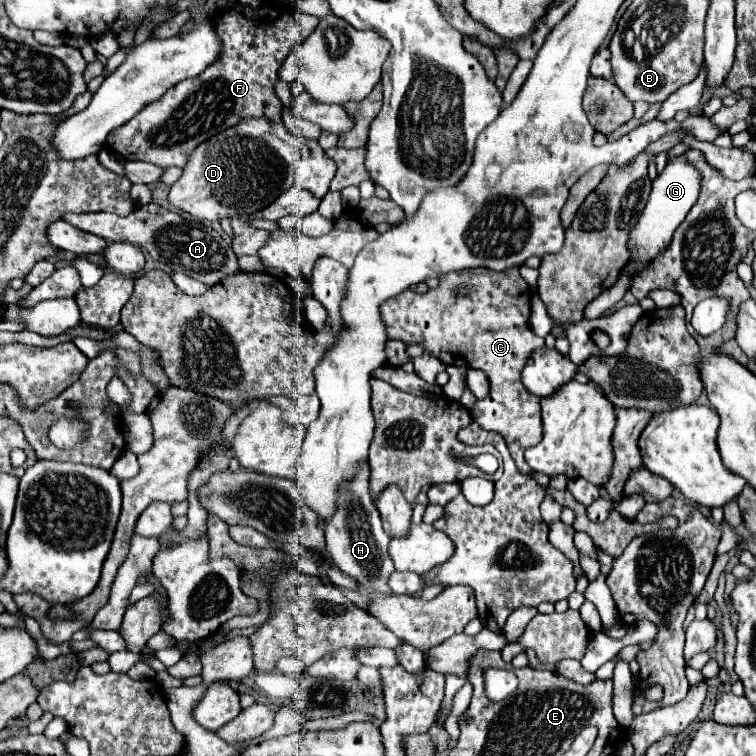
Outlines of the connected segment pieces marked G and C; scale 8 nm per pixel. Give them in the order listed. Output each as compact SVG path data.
M678 154L668 160L662 174L658 174L658 178L652 182L650 198L642 210L638 224L630 230L630 236L628 236L630 258L628 258L624 272L628 272L630 278L634 278L642 270L650 268L652 262L670 246L674 228L678 228L678 224L686 218L688 210L696 204L696 200L700 196L700 188L702 188L700 180L702 180L702 176L696 170L696 166L692 166L684 154Z
M470 268L470 270L450 272L440 278L438 288L434 290L428 290L424 294L418 294L414 290L404 290L402 294L386 300L380 306L380 316L390 340L400 340L404 344L420 344L424 346L426 354L438 358L446 366L452 364L460 368L478 368L488 376L490 394L488 398L478 400L474 404L472 418L484 430L498 432L504 438L522 474L530 474L530 468L524 460L524 450L542 440L542 416L540 416L540 400L536 396L530 396L530 392L524 388L520 380L520 374L530 354L544 346L544 338L536 338L536 334L530 330L530 324L528 324L530 288L526 280L520 276L518 268L510 268L502 272L494 272L488 268Z

